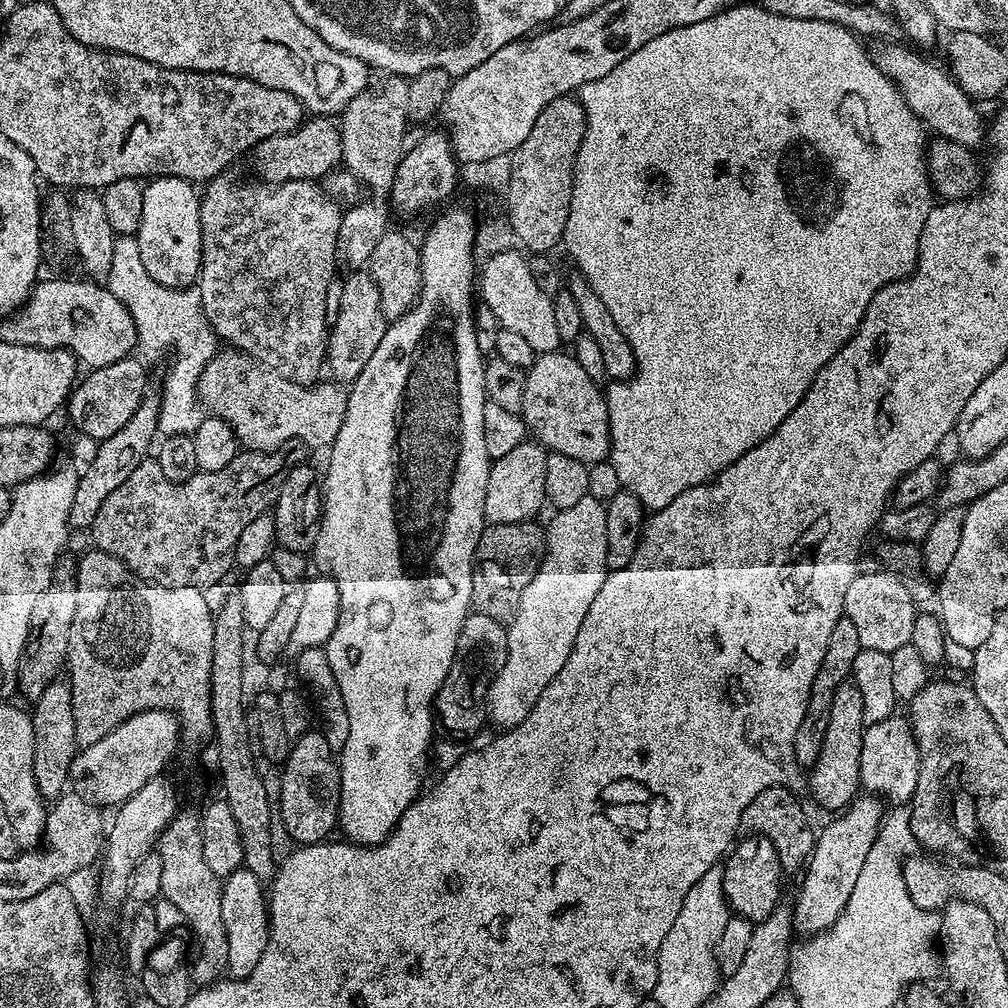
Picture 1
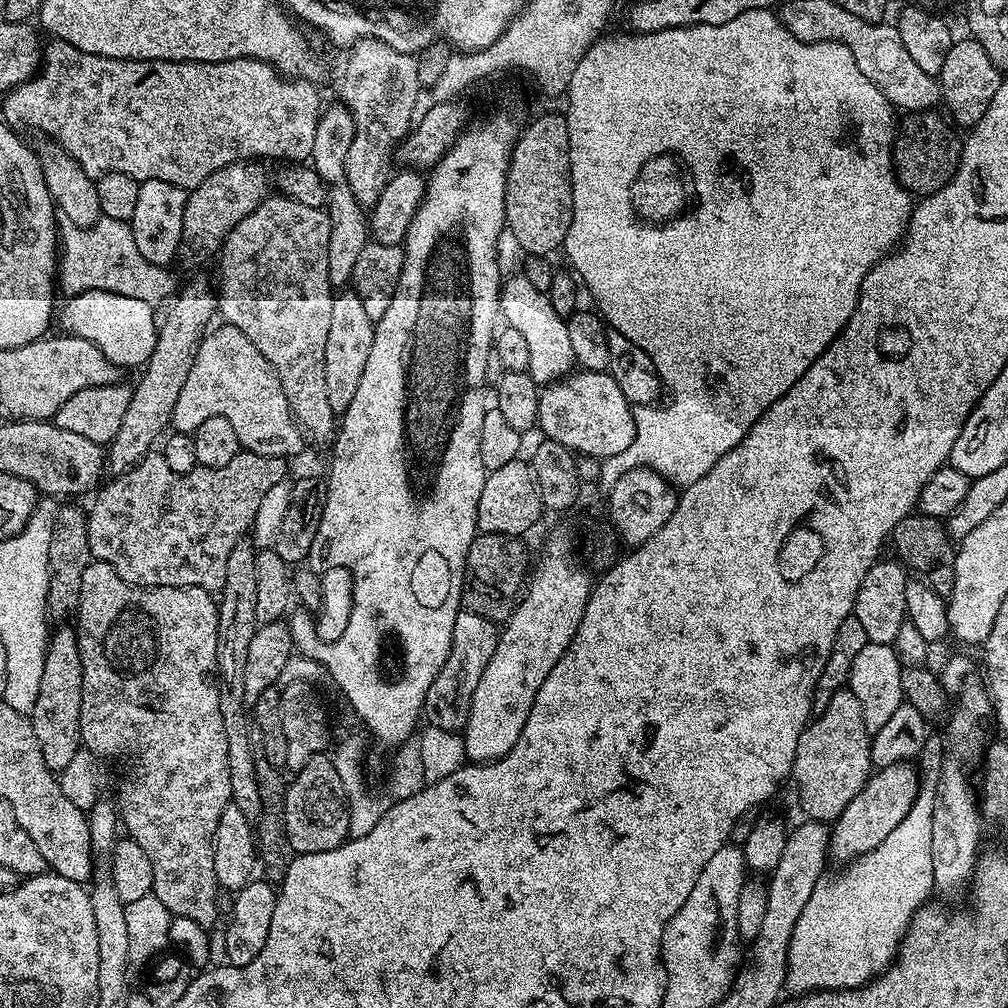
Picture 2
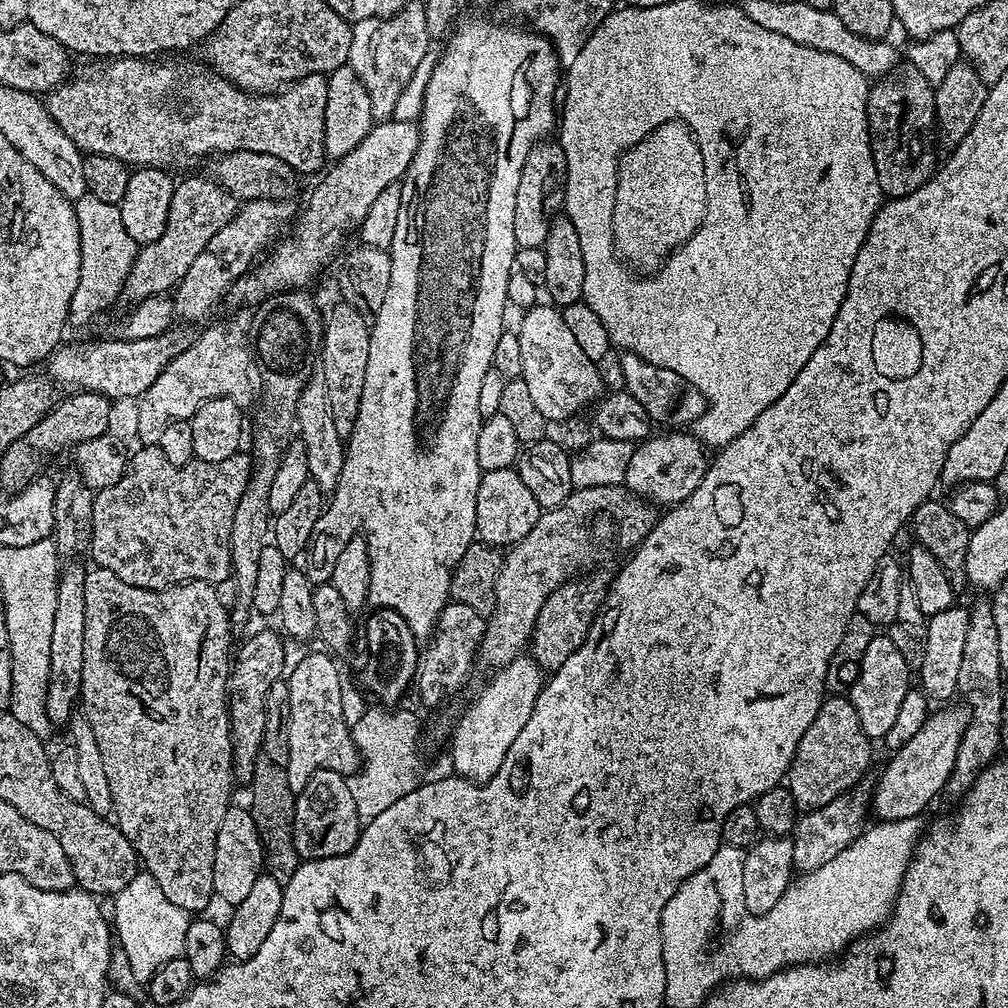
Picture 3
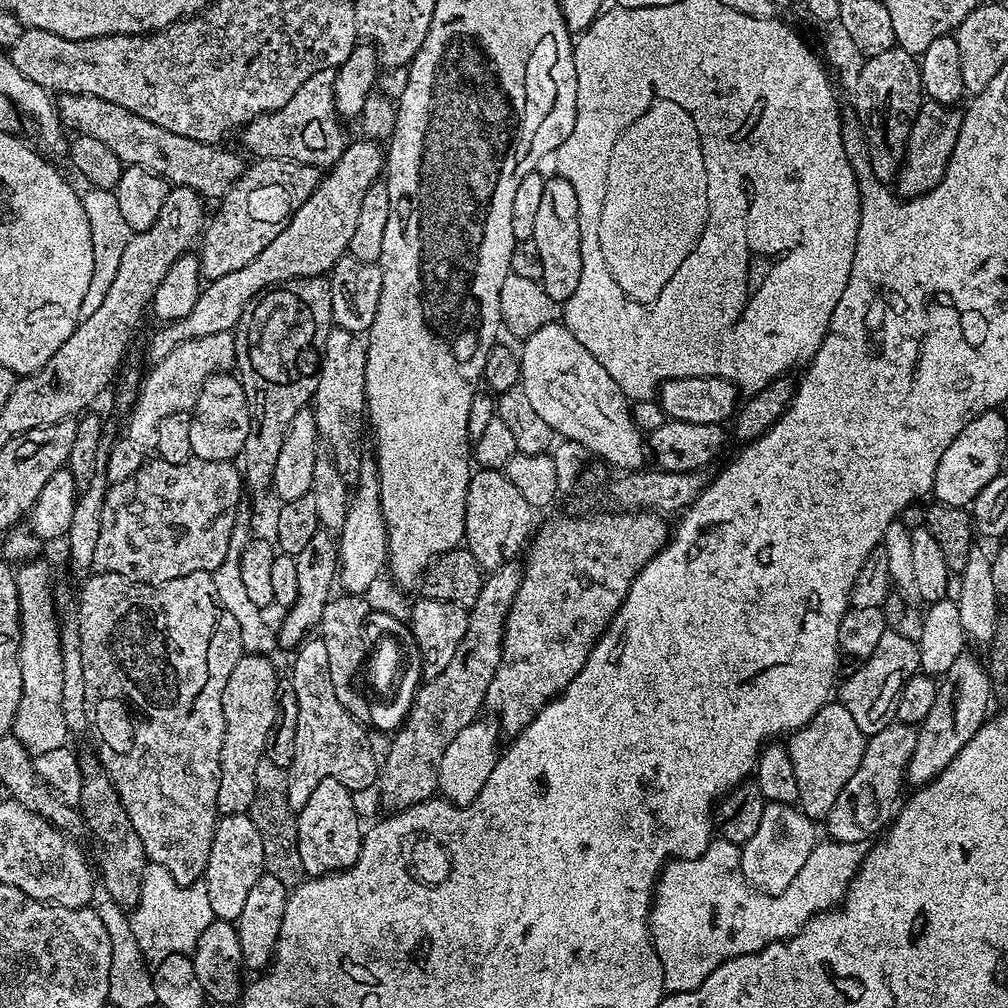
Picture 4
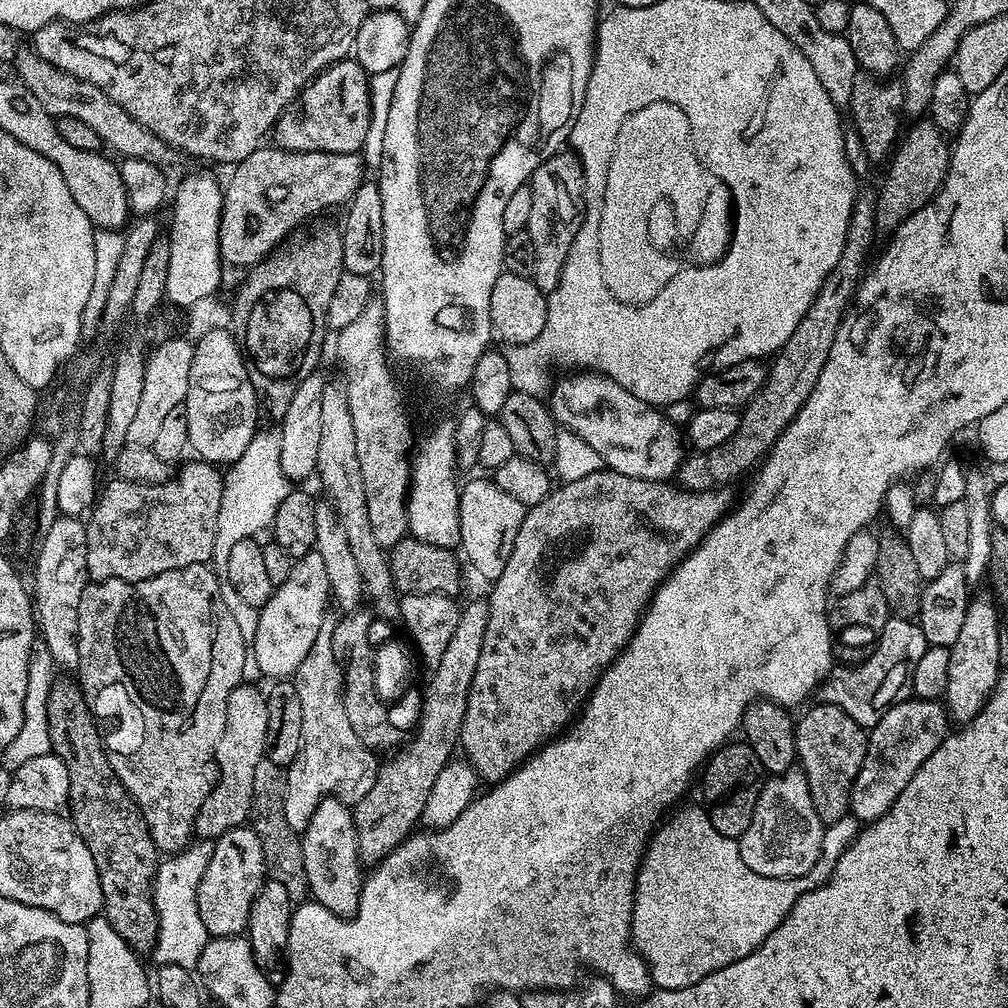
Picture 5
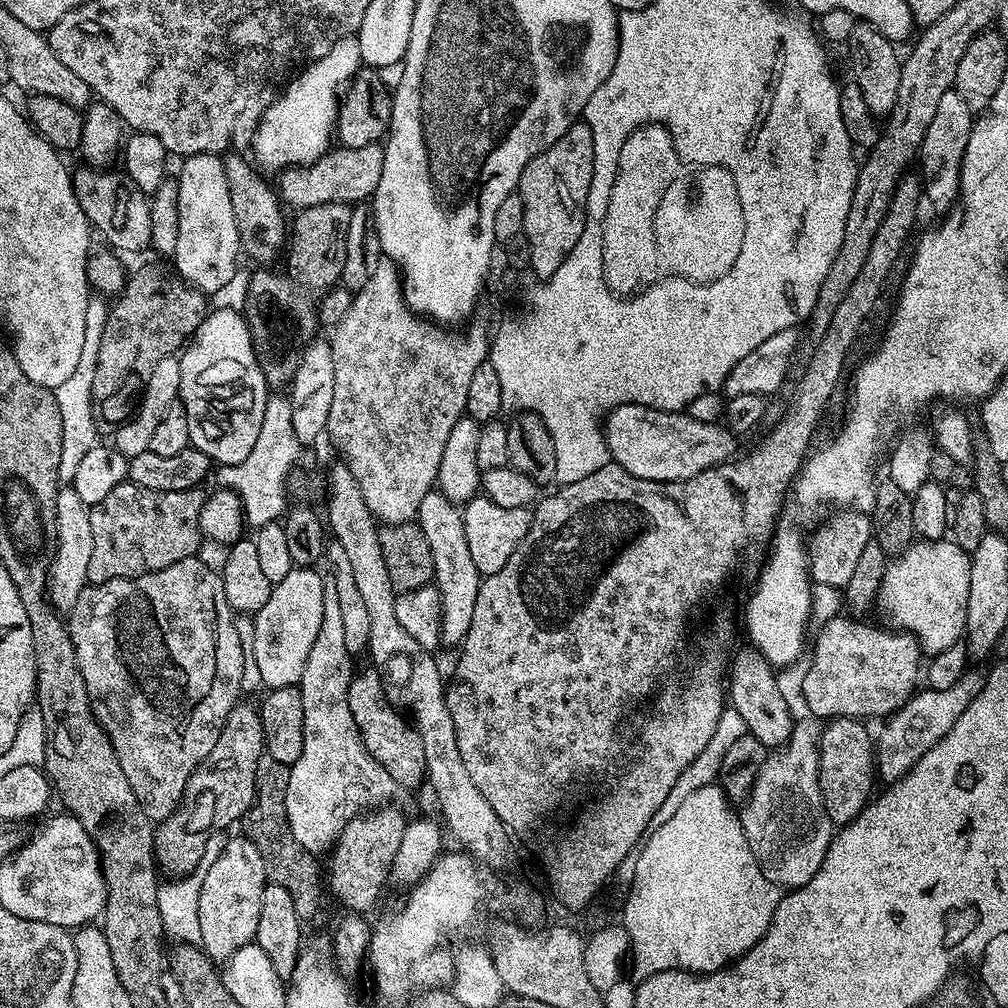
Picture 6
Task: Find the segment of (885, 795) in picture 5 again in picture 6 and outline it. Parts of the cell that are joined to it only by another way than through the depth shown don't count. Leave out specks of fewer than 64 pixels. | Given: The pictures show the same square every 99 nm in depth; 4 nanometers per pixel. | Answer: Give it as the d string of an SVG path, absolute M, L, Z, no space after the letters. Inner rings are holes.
M966 676L958 678L950 690L917 691L911 696L897 712L892 713L883 721L884 729L874 744L874 772L877 777L884 779L885 785L895 784L930 750L947 732L952 729L954 722L962 718L962 714L982 694L982 686L986 686L986 677L980 680L980 676Z

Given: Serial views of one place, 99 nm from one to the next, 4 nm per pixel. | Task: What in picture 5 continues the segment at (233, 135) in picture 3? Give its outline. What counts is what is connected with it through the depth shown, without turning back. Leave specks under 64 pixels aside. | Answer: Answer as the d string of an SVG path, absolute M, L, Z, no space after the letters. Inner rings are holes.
M353 58L342 59L324 72L317 74L300 93L298 107L295 110L285 111L284 115L276 121L276 126L270 133L271 139L276 139L273 140L275 147L286 151L322 151L330 154L360 152L366 142L366 132L371 122L369 77L368 73Z

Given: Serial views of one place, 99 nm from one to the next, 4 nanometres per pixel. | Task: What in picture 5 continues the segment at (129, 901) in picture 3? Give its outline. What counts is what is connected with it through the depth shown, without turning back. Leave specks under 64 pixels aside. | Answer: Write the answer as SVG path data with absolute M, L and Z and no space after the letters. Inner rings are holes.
M201 839L190 844L183 852L165 857L157 865L156 877L153 880L153 900L159 916L159 934L152 951L152 958L155 958L157 965L195 969L198 958L210 939L198 913L197 890L202 875L210 864L213 846L211 839Z

